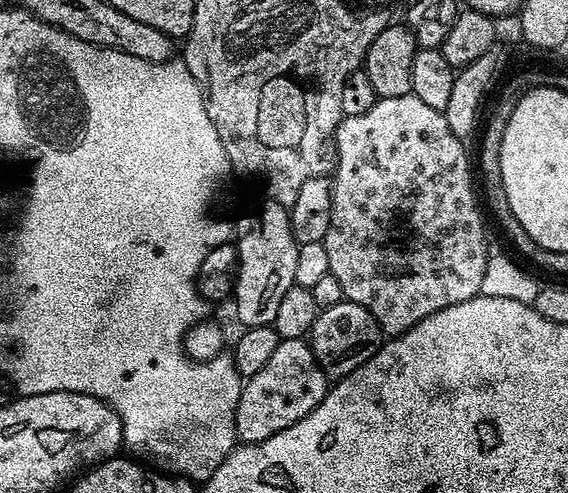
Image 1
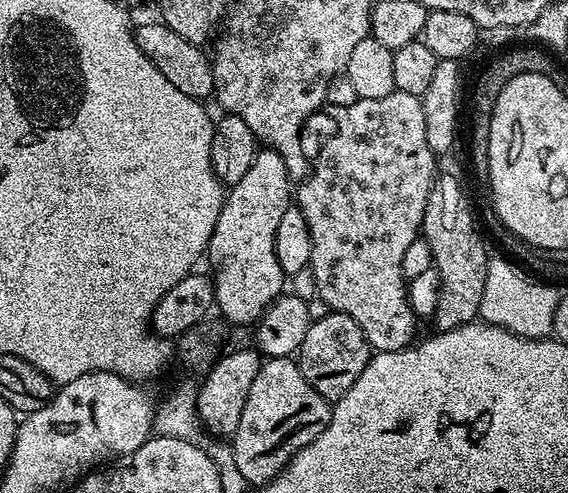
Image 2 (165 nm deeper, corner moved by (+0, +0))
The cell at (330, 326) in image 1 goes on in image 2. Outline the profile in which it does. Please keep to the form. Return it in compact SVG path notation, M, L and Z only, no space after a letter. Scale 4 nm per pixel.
M330 310L326 314L326 318L318 318L309 323L306 338L302 338L300 343L298 363L306 382L310 382L310 386L314 386L314 390L318 390L318 394L322 394L322 398L335 402L342 398L342 394L346 394L346 390L350 390L350 386L354 386L358 374L362 374L362 370L369 367L368 359L371 356L374 356L374 350L368 345L366 334L362 334L362 326L358 326L358 322L354 322L354 318Z

